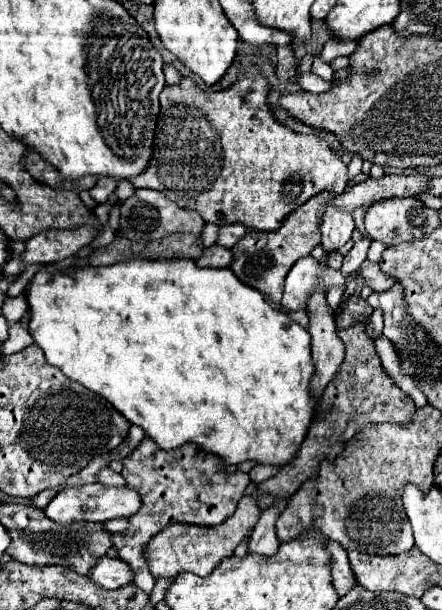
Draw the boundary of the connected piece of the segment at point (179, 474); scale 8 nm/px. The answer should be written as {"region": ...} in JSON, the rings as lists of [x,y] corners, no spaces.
{"region":[[[145,437],[123,459],[121,475],[127,481],[127,487],[139,493],[141,507],[139,513],[129,517],[129,527],[121,533],[113,533],[111,539],[119,559],[131,565],[135,585],[145,593],[151,593],[155,585],[155,577],[151,577],[143,555],[149,539],[171,523],[189,523],[201,527],[221,525],[233,515],[241,495],[245,495],[245,487],[249,485],[249,475],[241,471],[235,471],[233,475],[225,473],[225,465],[219,457],[205,453],[193,443],[185,443],[173,451],[163,451],[149,437]]]}

